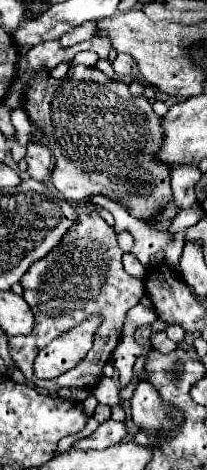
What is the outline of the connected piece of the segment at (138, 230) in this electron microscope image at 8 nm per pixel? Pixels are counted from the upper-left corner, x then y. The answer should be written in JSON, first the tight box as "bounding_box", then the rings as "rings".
{"bounding_box":[91,195,185,271],"rings":[[[95,195],[91,197],[97,205],[109,209],[115,217],[115,233],[131,233],[135,243],[131,247],[131,255],[135,255],[145,267],[149,265],[149,259],[157,253],[157,251],[163,251],[165,253],[165,261],[175,269],[179,271],[179,257],[181,257],[181,251],[183,251],[183,245],[185,245],[185,229],[183,231],[169,231],[169,229],[157,229],[153,225],[147,225],[139,219],[135,219],[127,209],[123,209],[121,205],[109,201],[107,197],[103,195]]]}

